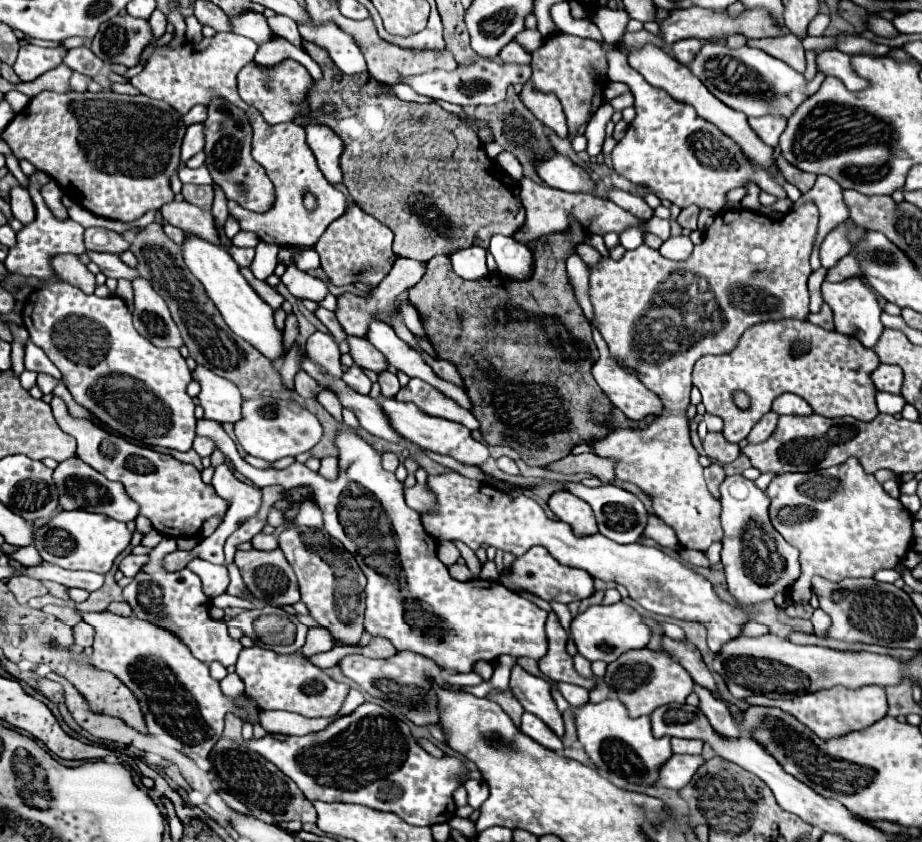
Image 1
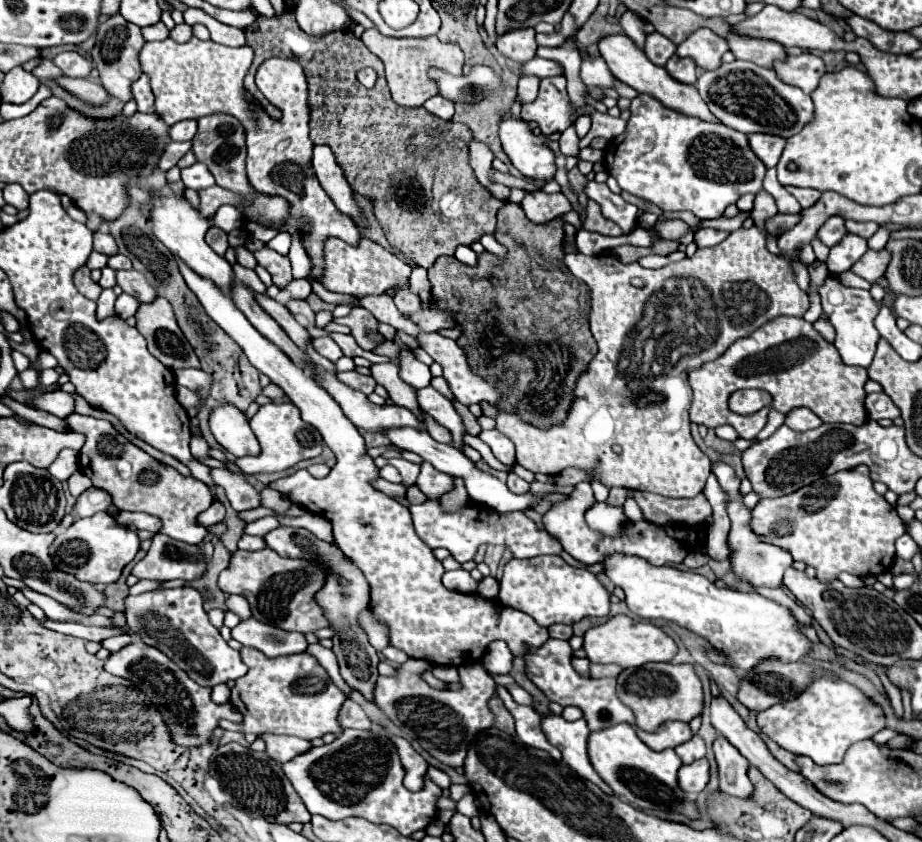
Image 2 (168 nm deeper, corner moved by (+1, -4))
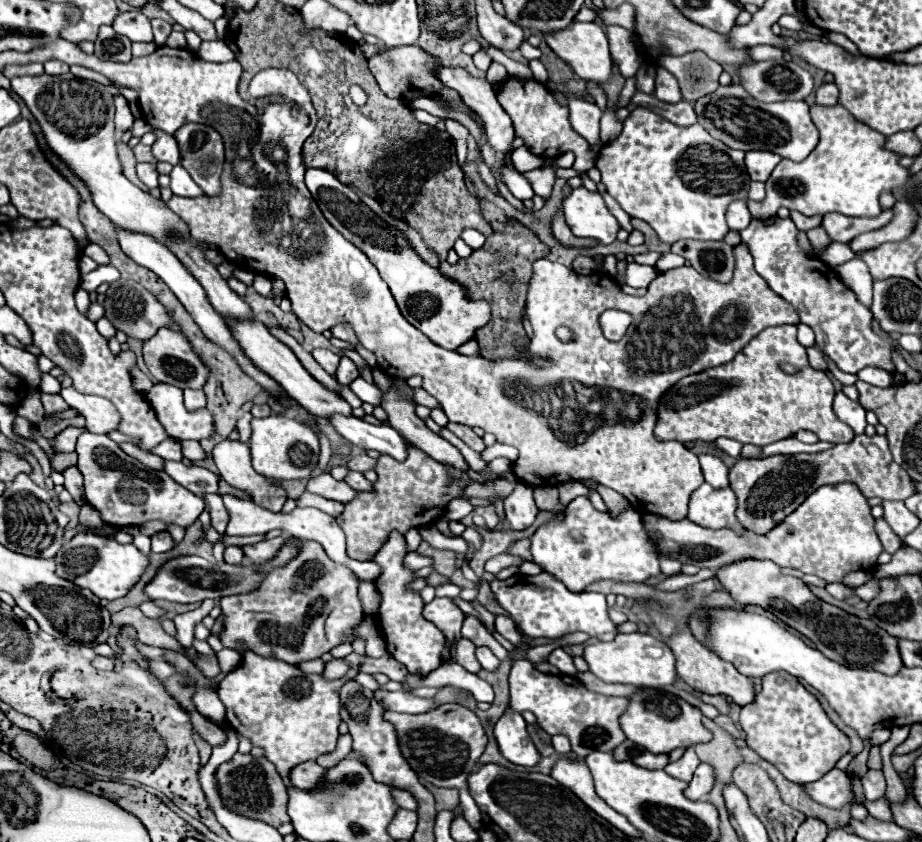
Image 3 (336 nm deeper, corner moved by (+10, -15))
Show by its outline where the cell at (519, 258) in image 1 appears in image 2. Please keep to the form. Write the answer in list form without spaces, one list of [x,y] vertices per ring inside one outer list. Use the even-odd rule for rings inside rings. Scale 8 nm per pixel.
[[[483,235],[479,243],[481,243],[489,253],[497,255],[497,259],[505,259],[505,253],[507,253],[507,251],[505,251],[505,247],[503,247],[493,235]]]

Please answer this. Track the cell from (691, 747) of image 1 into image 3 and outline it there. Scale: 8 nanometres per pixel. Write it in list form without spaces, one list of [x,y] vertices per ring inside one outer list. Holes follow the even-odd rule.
[[[688,748],[684,752],[684,756],[678,760],[678,762],[672,762],[668,764],[664,770],[672,776],[672,778],[678,778],[678,780],[684,780],[684,782],[690,782],[692,780],[692,774],[696,770],[696,766],[700,764],[694,748]]]

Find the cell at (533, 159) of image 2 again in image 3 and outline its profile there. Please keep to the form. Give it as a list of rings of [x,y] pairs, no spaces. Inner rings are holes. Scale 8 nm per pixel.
[[[440,66],[440,68],[436,70],[436,78],[438,78],[444,86],[456,90],[456,92],[460,94],[460,98],[464,100],[464,104],[468,104],[476,114],[480,114],[480,118],[484,120],[484,130],[486,130],[486,136],[488,136],[488,144],[490,144],[492,148],[496,148],[496,152],[502,152],[502,154],[508,158],[508,156],[510,156],[510,154],[508,154],[508,148],[510,148],[510,144],[512,144],[512,140],[514,140],[514,128],[512,128],[510,116],[504,112],[504,108],[502,108],[502,106],[498,104],[498,100],[496,100],[496,94],[494,94],[494,90],[492,90],[492,84],[490,84],[486,78],[478,78],[478,76],[468,74],[468,72],[466,72],[464,68],[460,68],[460,66]]]

